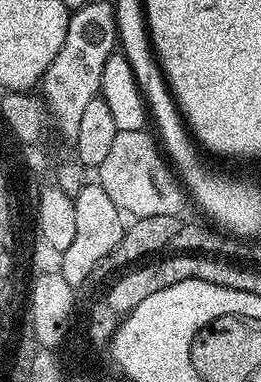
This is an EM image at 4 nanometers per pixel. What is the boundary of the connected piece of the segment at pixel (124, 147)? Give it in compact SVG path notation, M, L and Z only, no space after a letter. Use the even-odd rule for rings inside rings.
M145 129L117 131L106 158L95 169L96 180L112 198L120 212L128 216L134 218L167 214L184 216L187 207L190 208L191 205L186 187L167 157L162 154L158 140L148 133L149 131Z

